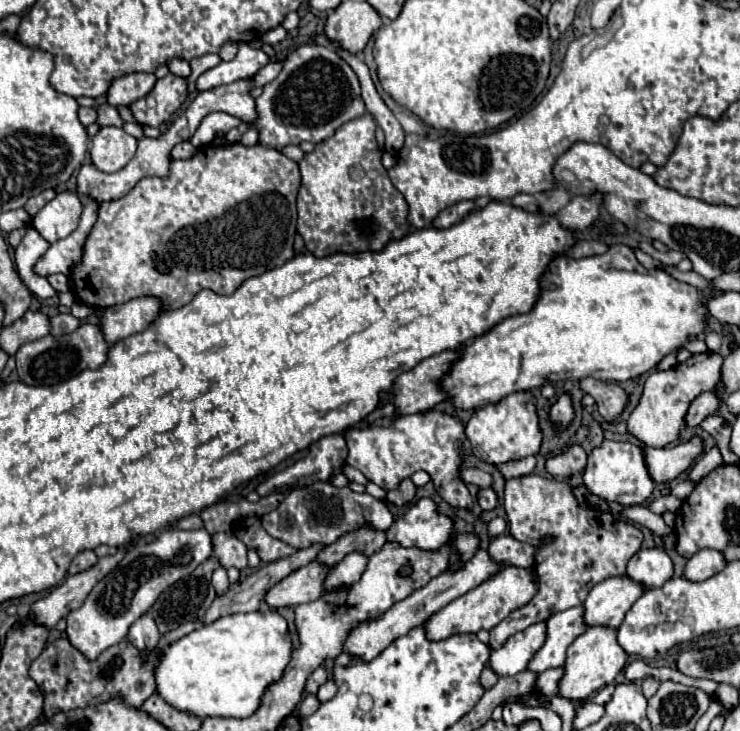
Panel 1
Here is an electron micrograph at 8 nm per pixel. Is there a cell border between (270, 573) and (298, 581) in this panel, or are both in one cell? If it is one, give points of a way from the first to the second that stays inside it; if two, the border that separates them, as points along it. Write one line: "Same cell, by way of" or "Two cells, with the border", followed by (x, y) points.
Two cells, with the border (265, 606), (265, 596), (277, 582), (317, 559)

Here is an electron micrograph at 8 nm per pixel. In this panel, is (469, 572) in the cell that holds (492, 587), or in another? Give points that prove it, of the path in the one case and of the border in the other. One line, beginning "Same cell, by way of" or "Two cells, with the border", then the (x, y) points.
Two cells, with the border (466, 594), (469, 593), (469, 590), (474, 590), (477, 586), (480, 586), (487, 578), (492, 578), (493, 574), (499, 572), (500, 569)

